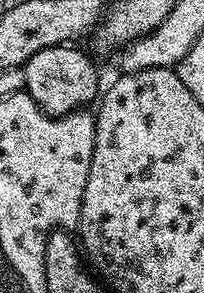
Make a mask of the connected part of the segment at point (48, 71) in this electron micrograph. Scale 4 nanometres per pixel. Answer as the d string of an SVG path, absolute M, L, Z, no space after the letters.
M70 43L44 47L36 51L36 55L32 55L32 59L28 59L23 68L25 92L50 117L74 113L77 109L89 106L89 101L93 102L99 96L98 69L94 66L93 59L78 48L82 47L75 47Z

